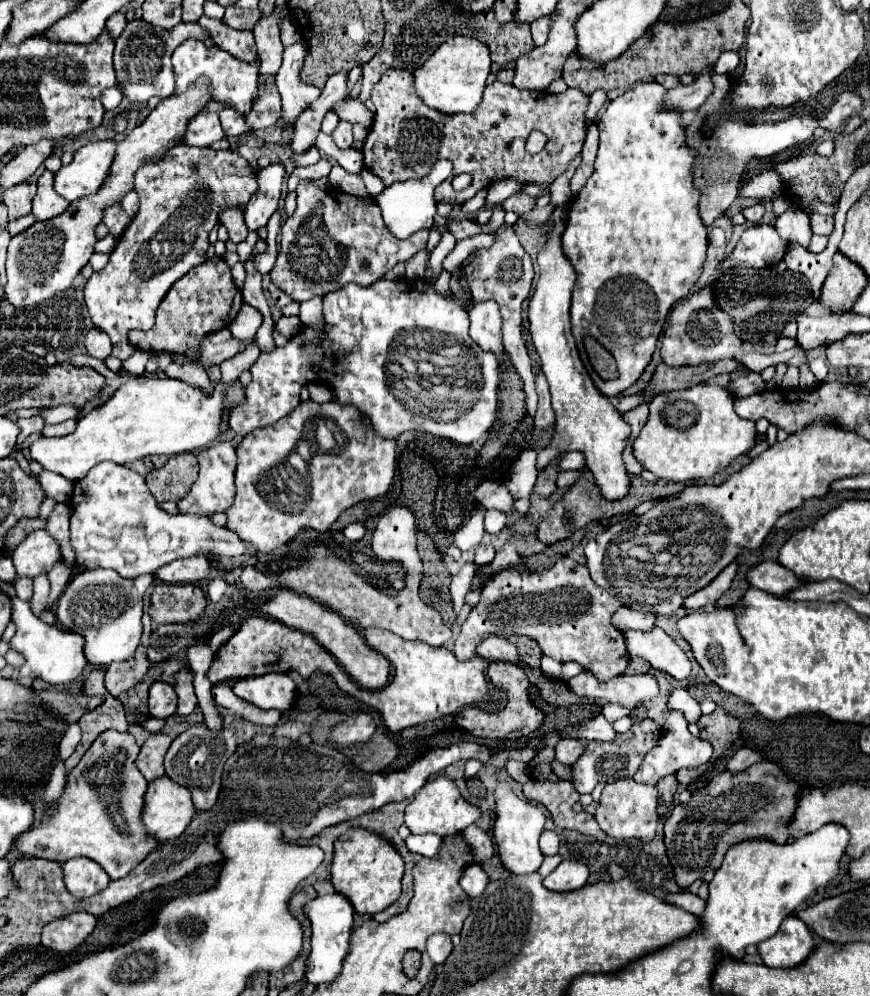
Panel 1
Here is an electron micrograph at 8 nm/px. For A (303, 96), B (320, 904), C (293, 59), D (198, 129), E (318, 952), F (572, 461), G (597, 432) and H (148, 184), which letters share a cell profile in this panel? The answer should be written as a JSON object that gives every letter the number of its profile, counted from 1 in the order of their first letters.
{"A":1,"B":2,"C":1,"D":3,"E":2,"F":4,"G":5,"H":6}

